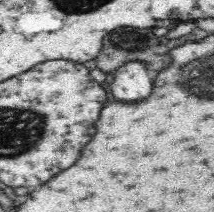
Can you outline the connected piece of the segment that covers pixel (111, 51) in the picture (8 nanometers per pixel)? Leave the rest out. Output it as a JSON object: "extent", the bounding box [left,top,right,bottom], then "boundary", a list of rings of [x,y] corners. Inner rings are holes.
{"extent":[95,26,171,75],"boundary":[[[131,26],[115,29],[106,34],[103,38],[103,46],[95,56],[97,68],[100,68],[108,75],[112,75],[115,70],[123,66],[126,62],[139,61],[147,65],[151,74],[167,68],[171,64],[169,49],[167,47],[168,39],[165,36],[159,37],[153,34],[153,28],[133,28]]]}

